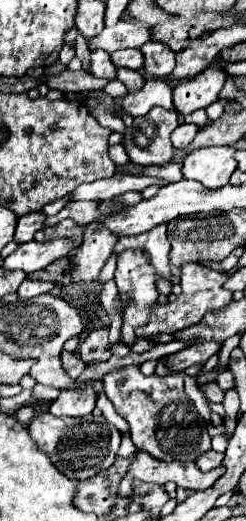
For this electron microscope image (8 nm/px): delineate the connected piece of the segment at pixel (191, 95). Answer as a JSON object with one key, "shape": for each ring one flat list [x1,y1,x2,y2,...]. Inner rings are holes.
{"shape":[[208,67,200,75,182,81,174,87,174,105,176,111,182,115,188,115,196,109,206,109,210,103,218,99,220,89,226,83,226,71]]}

